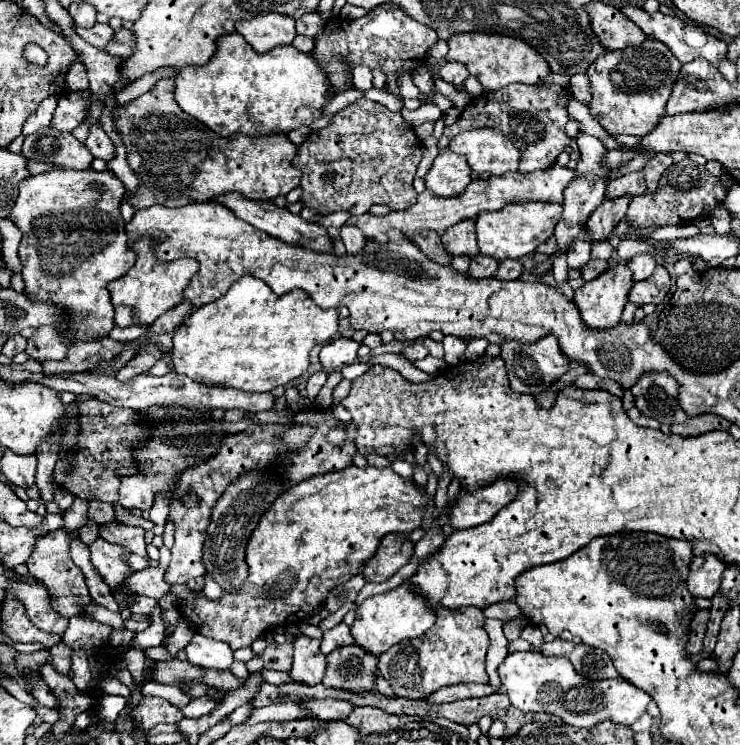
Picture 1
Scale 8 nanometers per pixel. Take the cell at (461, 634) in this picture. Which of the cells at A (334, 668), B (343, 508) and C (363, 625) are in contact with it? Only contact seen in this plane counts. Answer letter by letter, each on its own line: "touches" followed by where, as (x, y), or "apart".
A: touches (376, 664)
B: apart
C: touches (412, 637)

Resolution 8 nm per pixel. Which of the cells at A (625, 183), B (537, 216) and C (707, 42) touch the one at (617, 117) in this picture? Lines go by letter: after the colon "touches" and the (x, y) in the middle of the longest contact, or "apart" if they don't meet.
A: apart
B: apart
C: touches (668, 48)

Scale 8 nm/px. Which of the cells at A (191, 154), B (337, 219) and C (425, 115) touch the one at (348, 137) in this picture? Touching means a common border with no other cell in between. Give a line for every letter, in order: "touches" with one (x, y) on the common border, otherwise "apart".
A: touches (296, 167)
B: touches (339, 210)
C: touches (406, 121)

